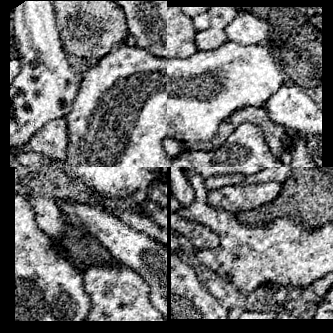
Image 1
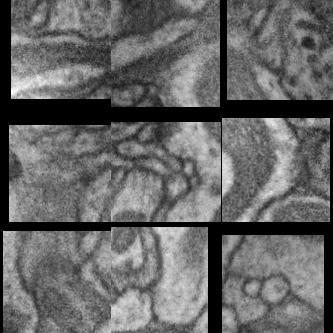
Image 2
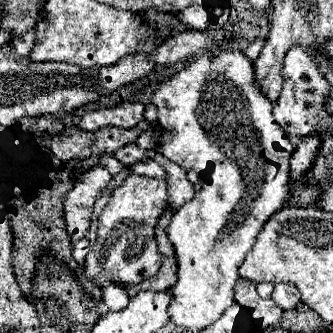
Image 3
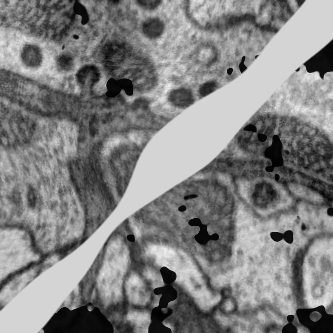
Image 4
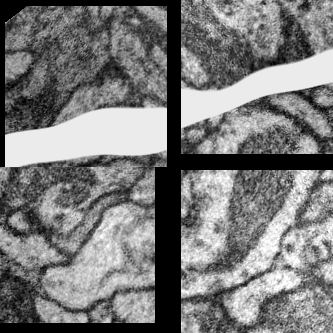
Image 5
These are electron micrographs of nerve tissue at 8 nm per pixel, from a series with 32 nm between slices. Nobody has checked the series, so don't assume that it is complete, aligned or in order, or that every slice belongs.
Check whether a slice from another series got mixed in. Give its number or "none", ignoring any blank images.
4

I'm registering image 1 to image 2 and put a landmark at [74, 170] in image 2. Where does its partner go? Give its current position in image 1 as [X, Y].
[234, 233]

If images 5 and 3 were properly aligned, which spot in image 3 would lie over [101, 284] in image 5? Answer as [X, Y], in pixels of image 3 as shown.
[220, 277]

